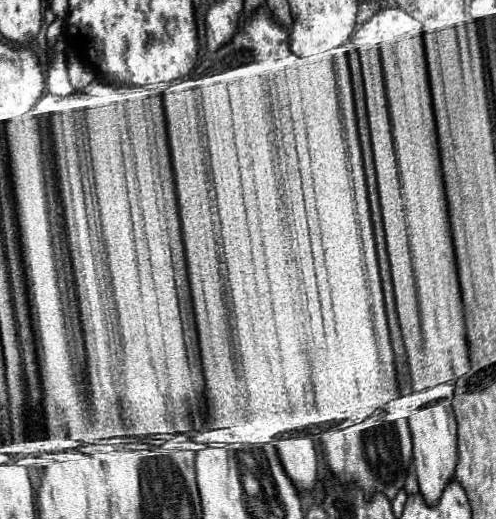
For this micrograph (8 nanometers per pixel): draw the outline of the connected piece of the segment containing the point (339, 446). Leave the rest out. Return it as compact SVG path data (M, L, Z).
M373 413L357 425L325 431L321 435L321 443L331 471L343 481L359 483L359 487L367 491L367 499L377 491L393 499L397 491L403 489L407 469L411 465L411 433L405 419L385 423L379 413Z

